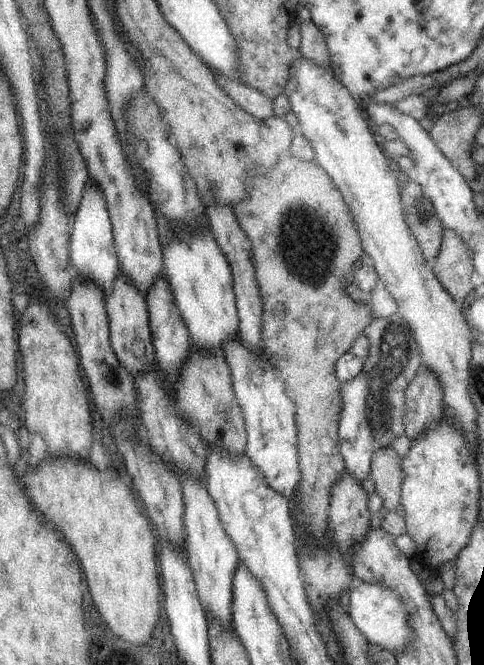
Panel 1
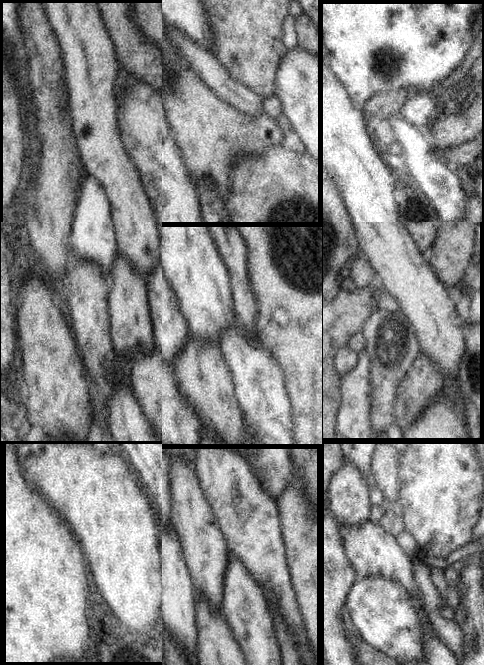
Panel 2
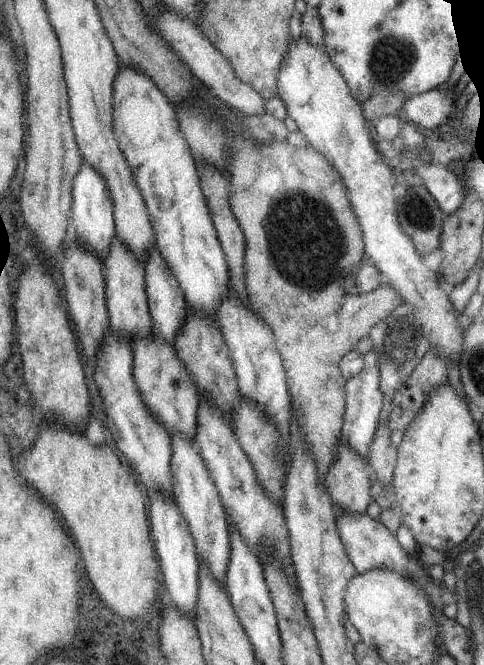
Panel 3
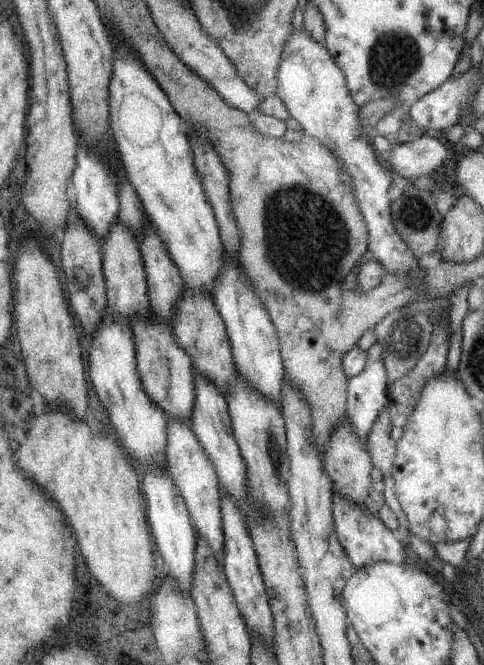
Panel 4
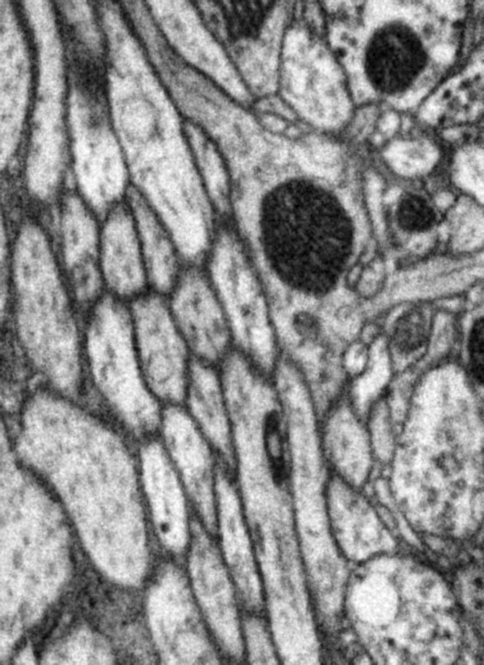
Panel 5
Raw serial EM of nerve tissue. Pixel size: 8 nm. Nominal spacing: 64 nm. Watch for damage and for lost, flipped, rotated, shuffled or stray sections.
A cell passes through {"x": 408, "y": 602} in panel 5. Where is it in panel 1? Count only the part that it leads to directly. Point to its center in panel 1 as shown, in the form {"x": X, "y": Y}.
{"x": 379, "y": 613}

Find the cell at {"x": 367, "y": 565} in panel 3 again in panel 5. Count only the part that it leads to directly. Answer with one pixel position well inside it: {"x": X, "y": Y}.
{"x": 355, "y": 522}

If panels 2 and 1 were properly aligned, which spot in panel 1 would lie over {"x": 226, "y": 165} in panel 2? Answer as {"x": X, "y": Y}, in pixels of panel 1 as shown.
{"x": 232, "y": 165}

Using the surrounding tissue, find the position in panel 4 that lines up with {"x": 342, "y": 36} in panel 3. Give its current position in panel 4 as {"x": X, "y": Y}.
{"x": 342, "y": 36}

